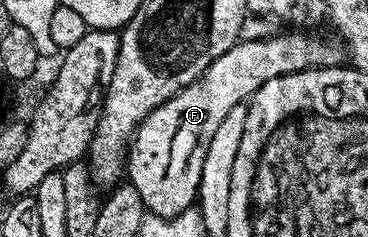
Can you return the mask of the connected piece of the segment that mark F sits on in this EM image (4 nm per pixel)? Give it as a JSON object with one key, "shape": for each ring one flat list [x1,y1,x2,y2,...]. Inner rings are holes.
{"shape":[[288,31,277,32,275,37,263,37,261,41,240,41,226,55,214,59,210,67,194,83,178,91,166,103,162,103,151,113,132,134,126,158,126,177,132,186,142,195,145,210,154,217,176,217,182,211,197,204,198,183,202,179,202,163,206,159,206,147,210,147,210,138,214,130,222,123,222,118,233,107,245,104,252,94,257,93,270,79,300,73,303,69,327,69,341,64,346,57,346,49,335,36,315,37,315,32]]}

